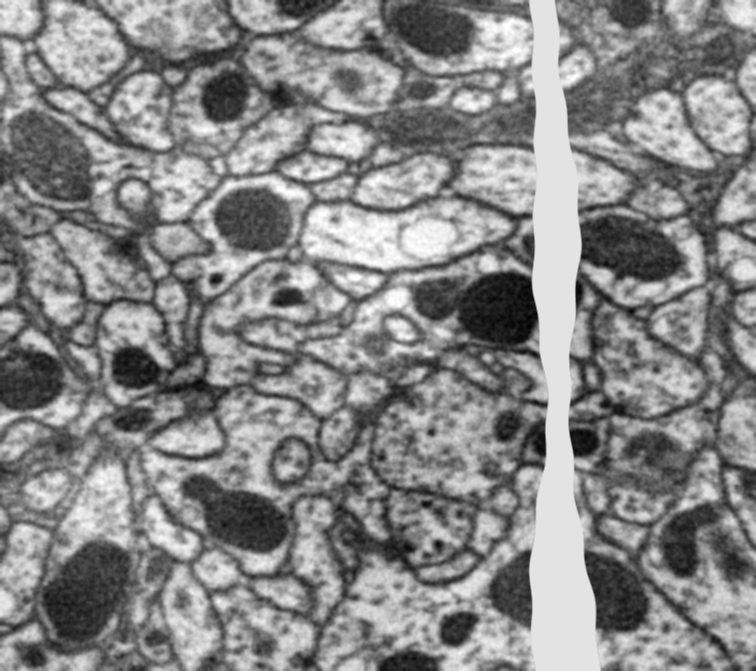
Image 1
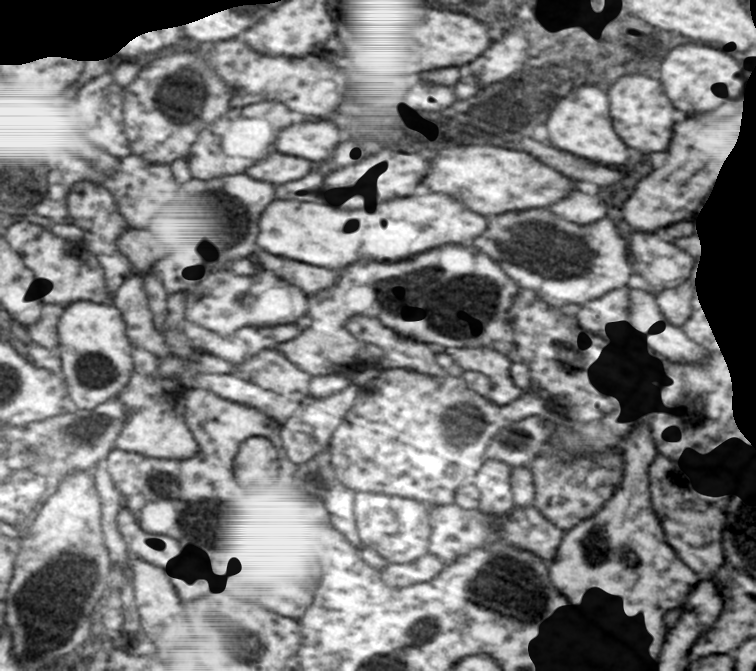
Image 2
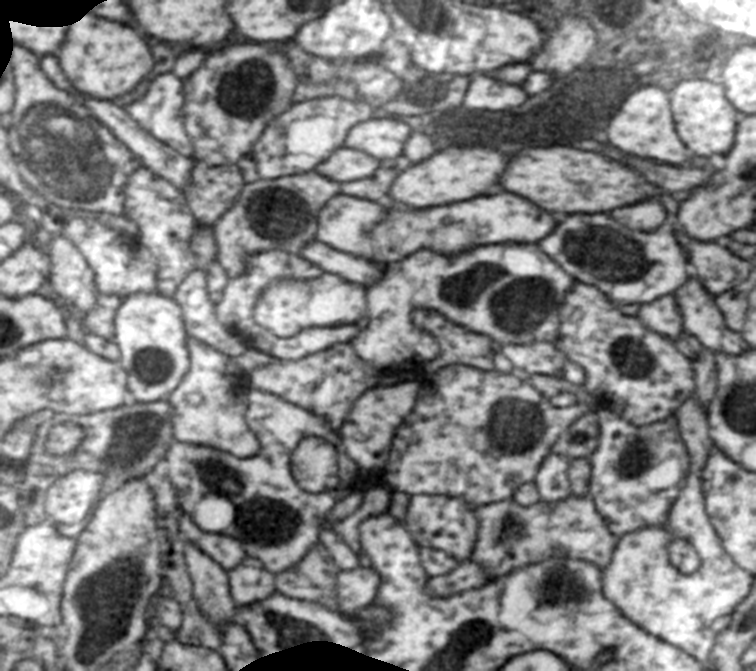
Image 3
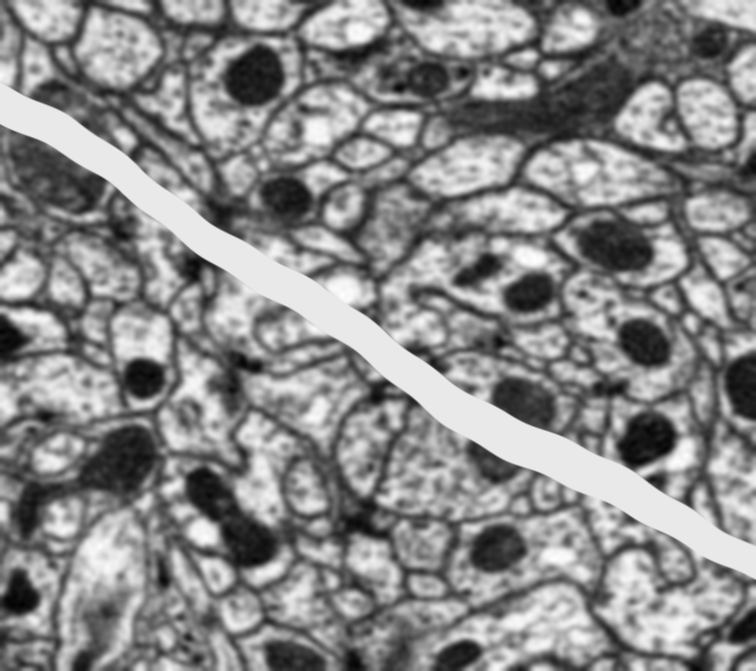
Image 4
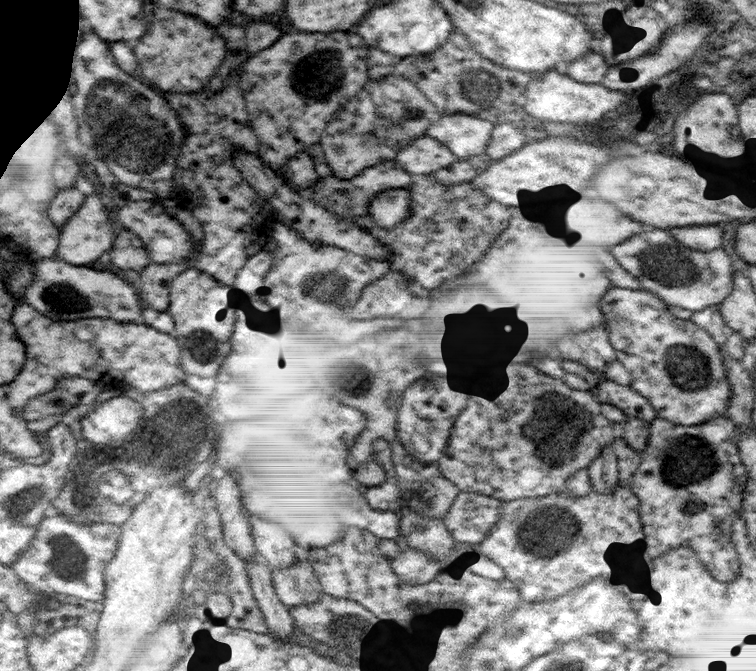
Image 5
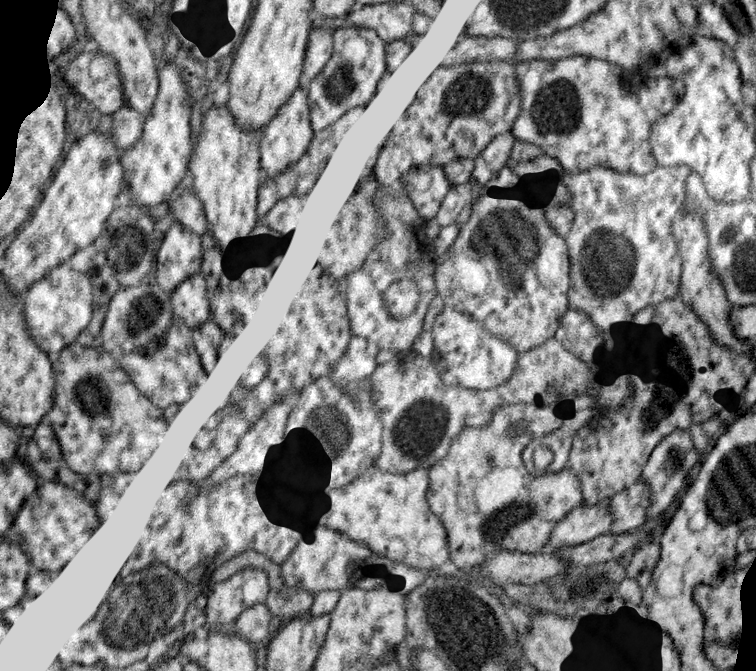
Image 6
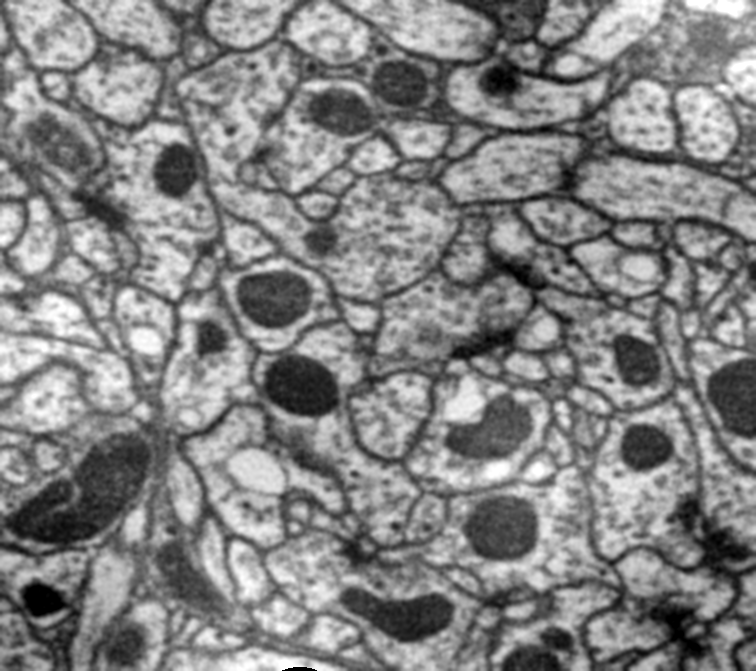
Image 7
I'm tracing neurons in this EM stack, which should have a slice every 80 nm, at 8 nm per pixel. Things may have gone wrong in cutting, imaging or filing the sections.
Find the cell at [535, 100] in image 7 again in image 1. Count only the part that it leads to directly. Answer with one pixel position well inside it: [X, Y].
[470, 101]

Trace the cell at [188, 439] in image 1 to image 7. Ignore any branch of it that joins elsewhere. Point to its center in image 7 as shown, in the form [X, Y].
[210, 370]

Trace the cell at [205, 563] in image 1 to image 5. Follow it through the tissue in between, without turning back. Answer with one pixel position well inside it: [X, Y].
[297, 586]

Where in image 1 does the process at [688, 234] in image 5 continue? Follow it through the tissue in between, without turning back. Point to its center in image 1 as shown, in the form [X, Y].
[661, 203]

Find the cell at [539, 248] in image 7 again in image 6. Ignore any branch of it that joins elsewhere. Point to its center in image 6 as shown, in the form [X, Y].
[326, 150]

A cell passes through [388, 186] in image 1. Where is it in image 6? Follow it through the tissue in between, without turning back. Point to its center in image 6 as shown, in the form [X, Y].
[227, 162]

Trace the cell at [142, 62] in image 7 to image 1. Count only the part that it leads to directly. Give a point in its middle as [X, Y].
[82, 47]

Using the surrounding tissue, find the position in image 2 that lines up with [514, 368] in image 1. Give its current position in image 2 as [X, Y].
[470, 367]

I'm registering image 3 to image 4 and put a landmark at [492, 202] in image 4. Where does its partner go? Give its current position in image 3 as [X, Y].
[488, 210]

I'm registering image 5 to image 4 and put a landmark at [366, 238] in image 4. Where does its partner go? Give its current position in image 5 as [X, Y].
[418, 244]

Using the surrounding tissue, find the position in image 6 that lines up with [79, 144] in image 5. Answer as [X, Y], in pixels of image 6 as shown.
[150, 662]

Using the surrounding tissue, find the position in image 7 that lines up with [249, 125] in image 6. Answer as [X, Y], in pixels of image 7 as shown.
[551, 180]

